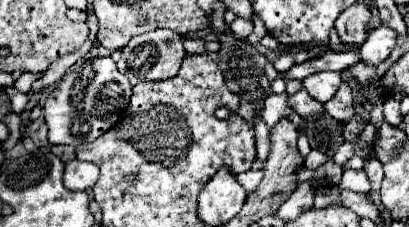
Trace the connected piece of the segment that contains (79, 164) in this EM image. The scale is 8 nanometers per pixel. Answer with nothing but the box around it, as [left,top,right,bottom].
[63,159,99,191]

